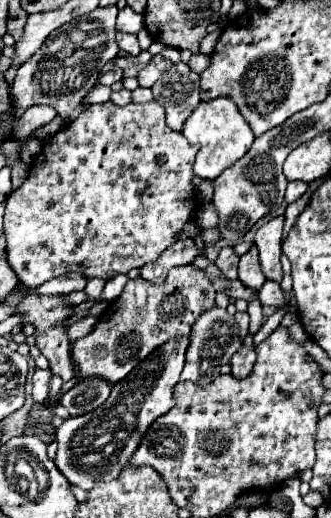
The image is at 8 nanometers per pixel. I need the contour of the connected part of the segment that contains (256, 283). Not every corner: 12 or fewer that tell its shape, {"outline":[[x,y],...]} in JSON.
{"outline":[[258,249],[240,257],[238,279],[258,291],[264,285]]}

